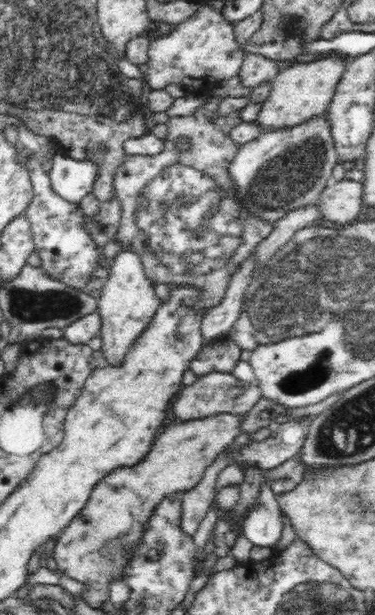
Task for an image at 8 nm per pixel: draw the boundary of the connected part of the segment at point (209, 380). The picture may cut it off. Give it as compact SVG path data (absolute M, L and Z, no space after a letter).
M211 372L182 388L173 403L173 415L179 421L202 419L203 416L217 415L221 412L246 417L261 398L261 390L255 382L250 384L239 380L230 372Z

